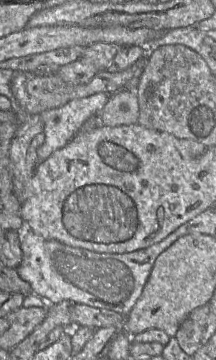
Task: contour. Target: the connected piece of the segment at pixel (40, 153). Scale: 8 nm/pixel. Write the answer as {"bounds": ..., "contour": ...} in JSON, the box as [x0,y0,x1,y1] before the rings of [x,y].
{"bounds":[37,92,109,164],"contour":[[[99,92],[41,112],[45,141],[37,150],[37,164],[64,147],[89,119],[98,118],[99,124],[99,114],[108,98],[109,94]]]}

